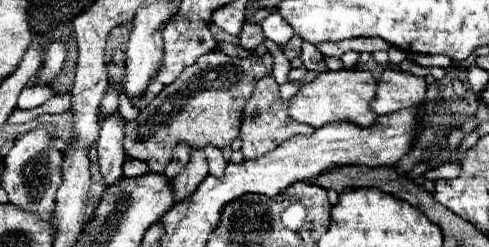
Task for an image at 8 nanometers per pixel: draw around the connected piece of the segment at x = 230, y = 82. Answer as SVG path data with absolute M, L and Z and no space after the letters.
M217 49L209 51L197 63L191 67L185 67L185 71L169 85L165 91L161 91L147 107L141 109L139 117L129 121L127 133L125 133L125 153L133 159L147 161L151 171L163 173L167 163L173 159L173 149L179 143L187 143L191 149L205 149L207 145L225 149L231 145L231 141L239 135L241 125L241 109L249 95L255 89L255 83L269 75L273 71L273 55L265 53L263 57L229 57Z

